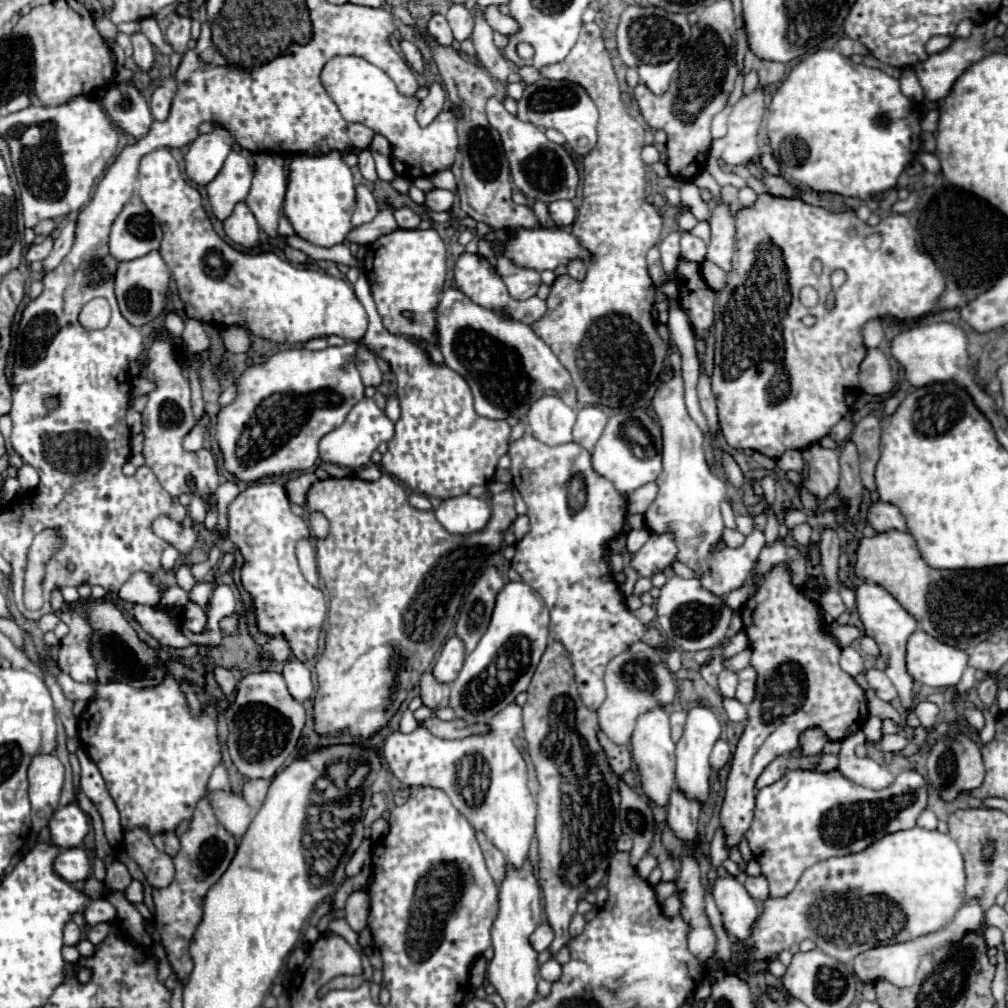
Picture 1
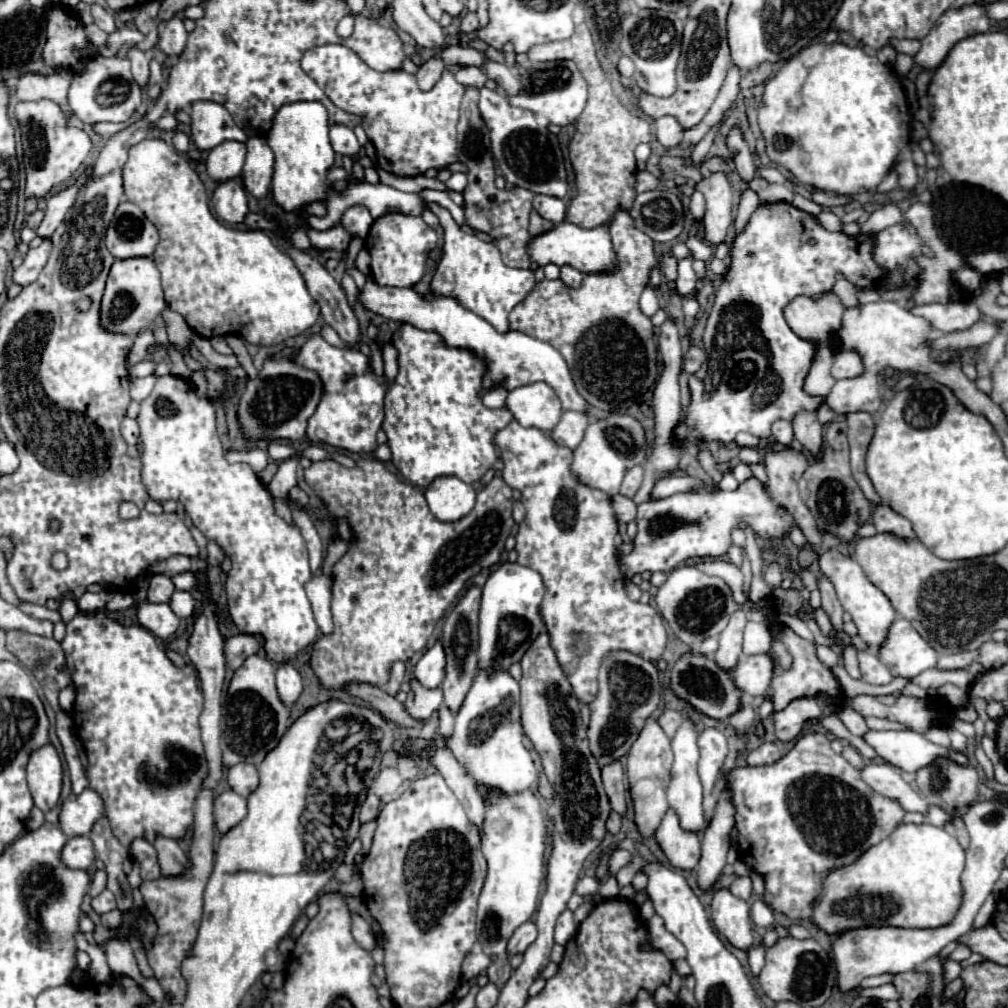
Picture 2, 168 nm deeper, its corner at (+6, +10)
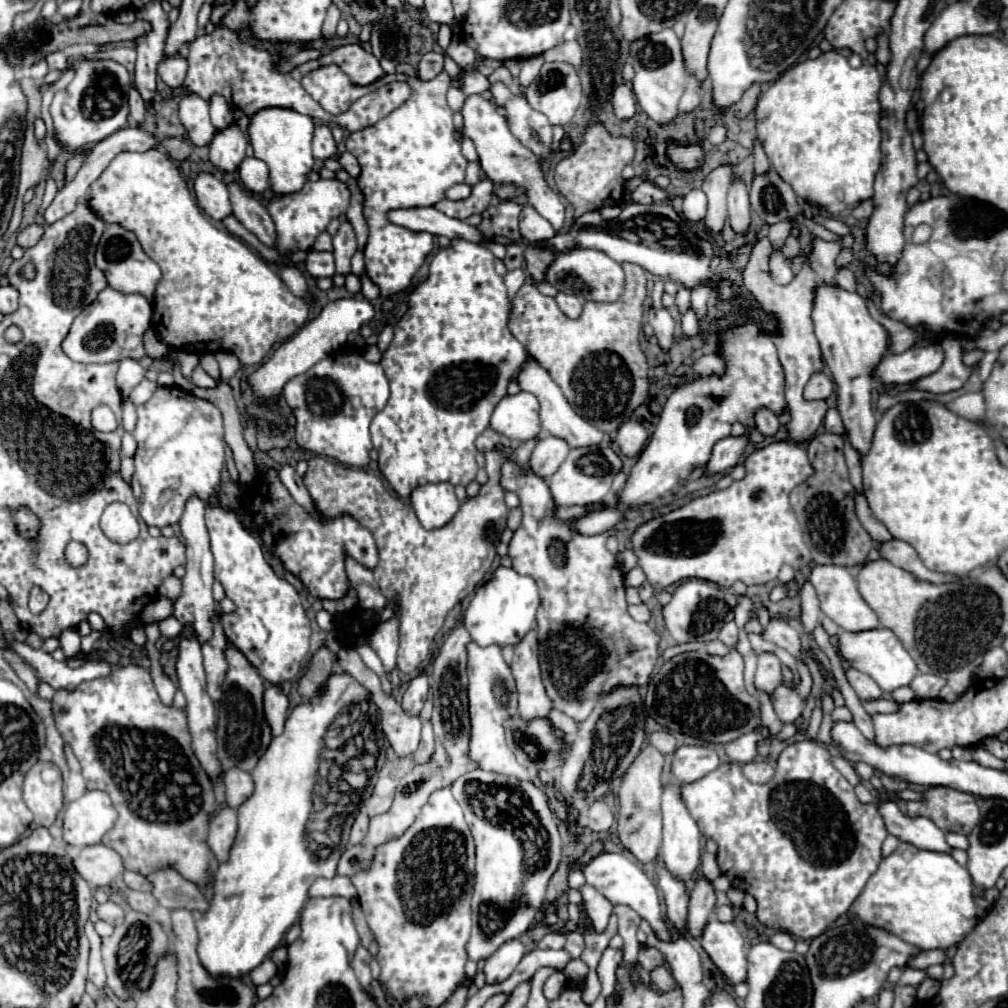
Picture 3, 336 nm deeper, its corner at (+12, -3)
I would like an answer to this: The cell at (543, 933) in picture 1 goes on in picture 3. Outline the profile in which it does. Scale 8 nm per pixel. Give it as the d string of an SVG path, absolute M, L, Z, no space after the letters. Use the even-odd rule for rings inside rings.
M512 939L512 941L506 941L492 957L488 957L486 961L486 983L492 985L492 983L502 983L506 981L512 971L516 969L516 965L520 963L524 955L524 945L518 941L518 939Z

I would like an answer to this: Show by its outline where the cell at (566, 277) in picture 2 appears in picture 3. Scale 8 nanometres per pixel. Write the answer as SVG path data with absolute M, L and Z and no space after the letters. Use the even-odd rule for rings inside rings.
M558 293L556 303L558 303L558 307L564 311L564 315L568 315L570 319L580 317L580 313L582 313L582 309L584 309L584 301L576 299L574 295L564 295L564 293Z

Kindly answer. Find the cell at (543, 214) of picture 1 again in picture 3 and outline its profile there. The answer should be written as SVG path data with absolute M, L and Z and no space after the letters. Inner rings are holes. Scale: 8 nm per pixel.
M528 245L526 249L526 265L528 265L528 273L532 275L534 283L544 281L544 275L548 271L548 267L554 261L554 253L550 249L540 249L540 247L532 247Z

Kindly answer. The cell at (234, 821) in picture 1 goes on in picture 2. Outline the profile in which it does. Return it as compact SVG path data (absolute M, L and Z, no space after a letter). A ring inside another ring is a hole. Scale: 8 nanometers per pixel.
M226 790L216 796L214 816L218 832L226 834L246 816L246 800L240 794L234 794L234 790Z

